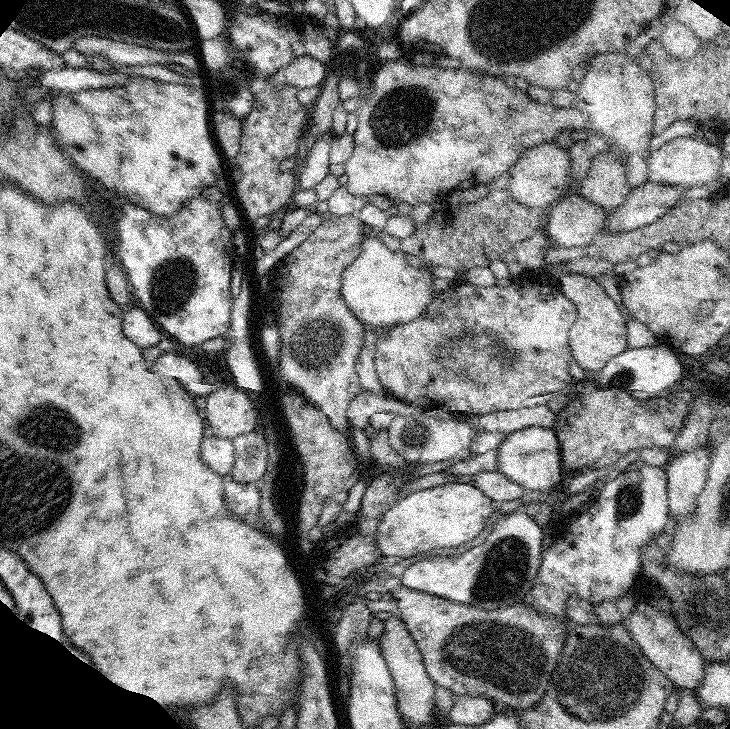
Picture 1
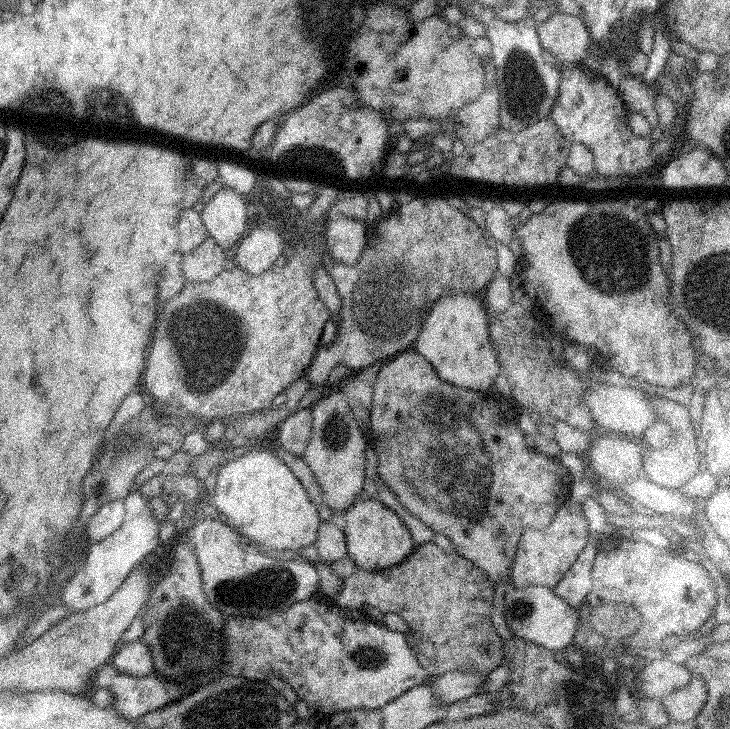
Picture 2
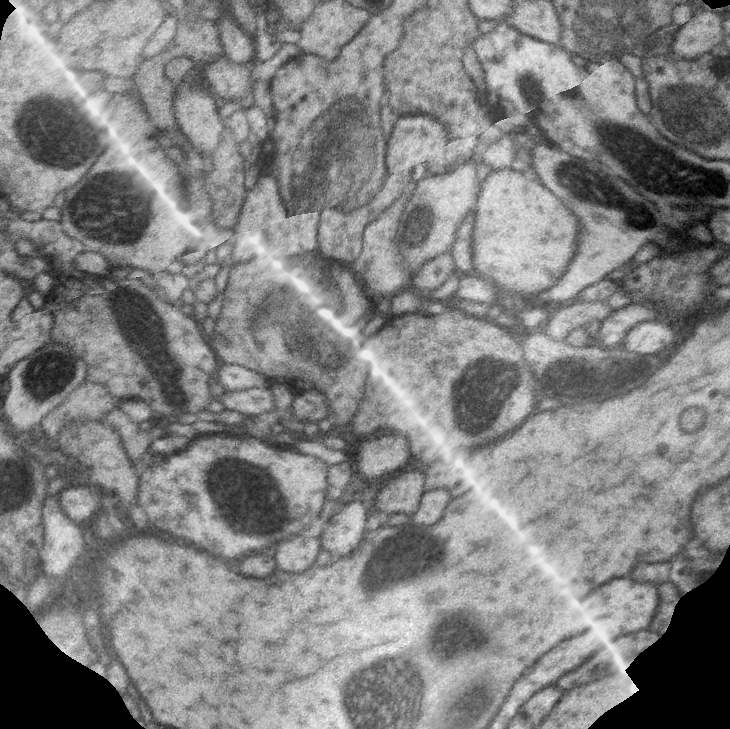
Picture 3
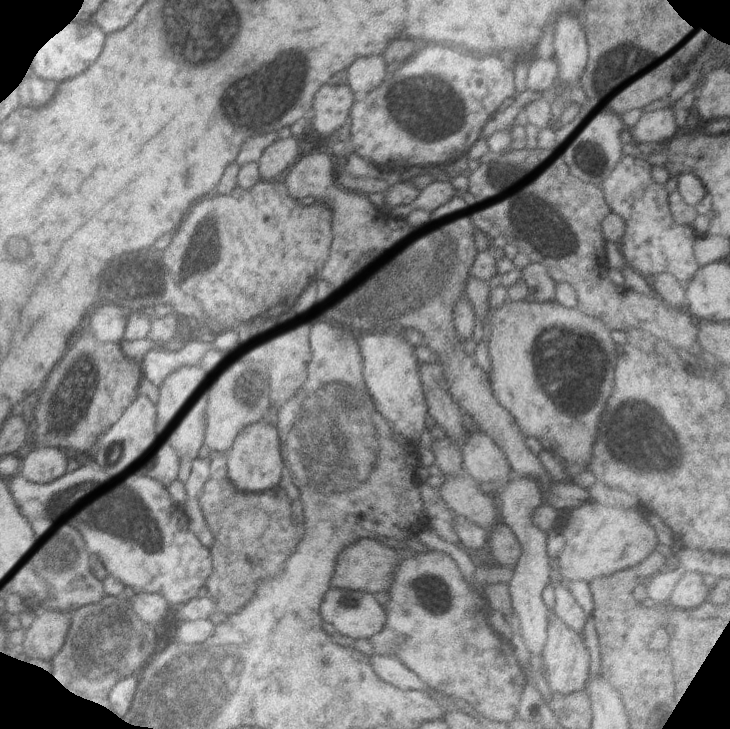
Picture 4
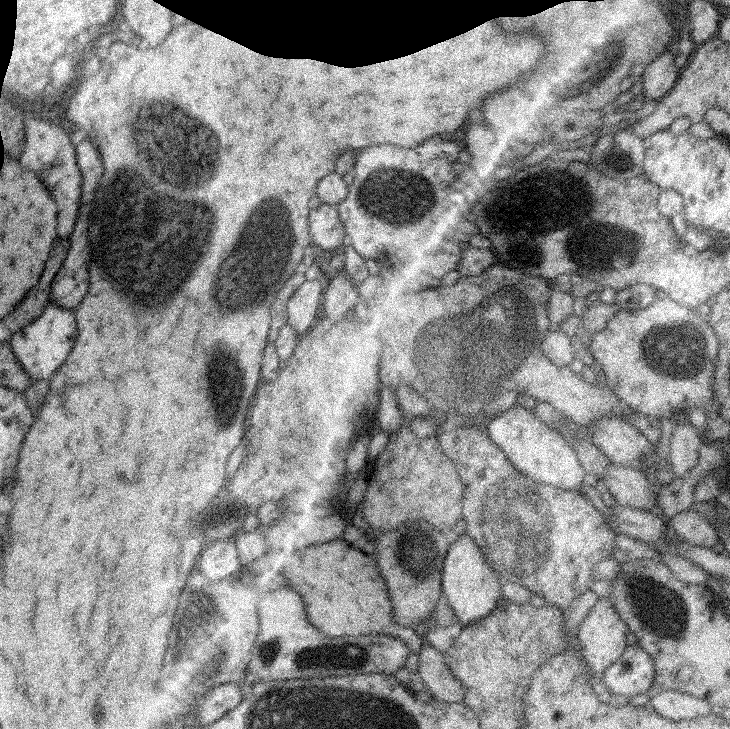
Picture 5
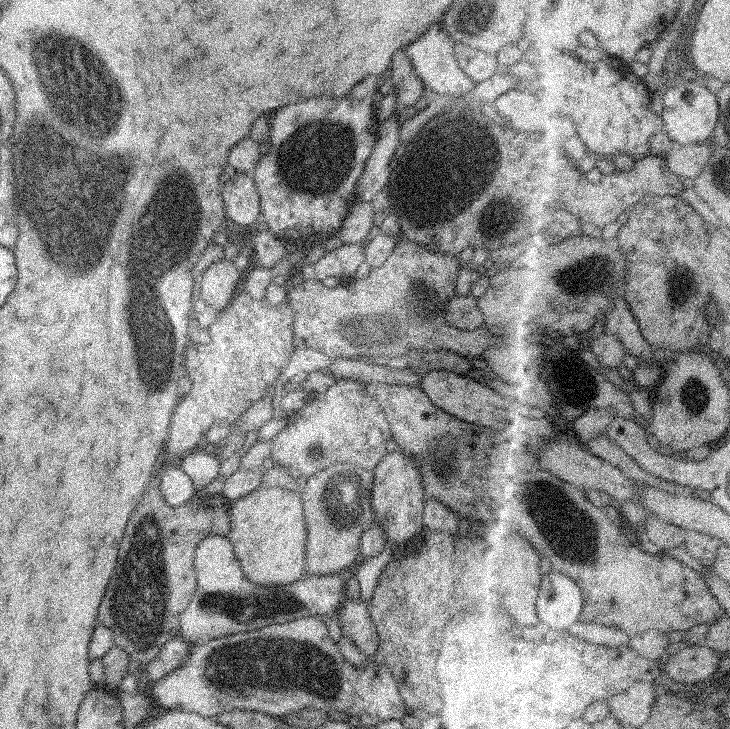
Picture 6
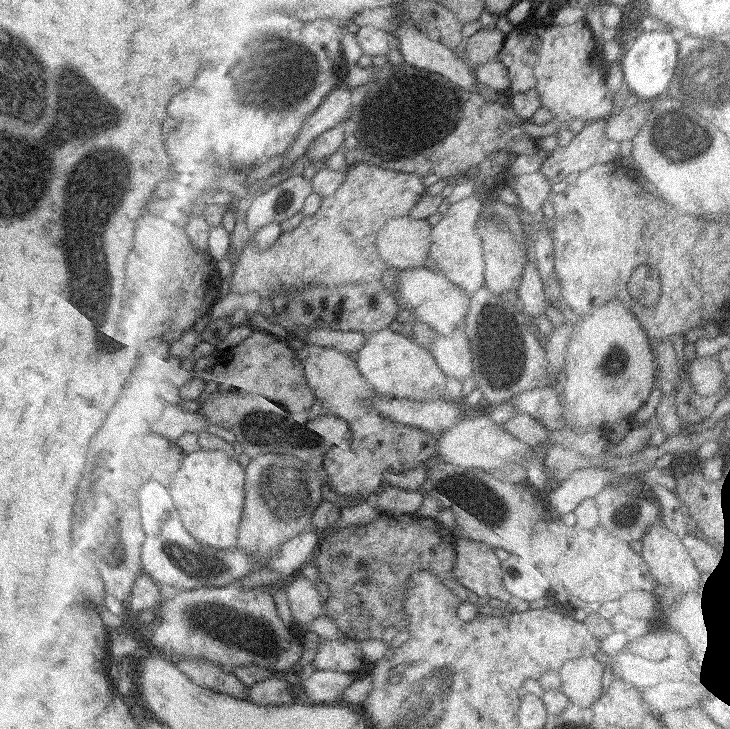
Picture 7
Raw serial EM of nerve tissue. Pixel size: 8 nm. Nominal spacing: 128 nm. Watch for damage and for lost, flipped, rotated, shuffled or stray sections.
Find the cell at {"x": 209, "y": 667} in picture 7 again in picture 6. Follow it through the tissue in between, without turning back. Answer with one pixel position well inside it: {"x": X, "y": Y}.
{"x": 259, "y": 726}

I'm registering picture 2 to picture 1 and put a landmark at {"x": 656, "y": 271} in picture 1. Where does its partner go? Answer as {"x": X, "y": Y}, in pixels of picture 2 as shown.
{"x": 643, "y": 559}

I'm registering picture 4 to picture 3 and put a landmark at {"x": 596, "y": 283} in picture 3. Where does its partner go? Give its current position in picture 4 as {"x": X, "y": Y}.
{"x": 144, "y": 378}

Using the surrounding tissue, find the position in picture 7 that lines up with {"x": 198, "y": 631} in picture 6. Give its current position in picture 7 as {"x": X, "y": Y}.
{"x": 158, "y": 574}

